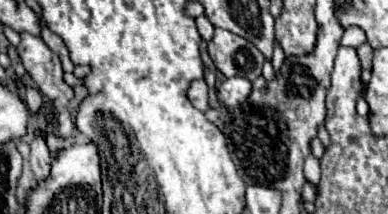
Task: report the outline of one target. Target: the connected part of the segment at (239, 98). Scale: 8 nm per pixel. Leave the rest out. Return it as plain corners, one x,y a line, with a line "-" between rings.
230,77
220,85
218,99
226,107
238,107
240,103
244,103
244,99
248,99
250,91
252,91
252,83
248,79

